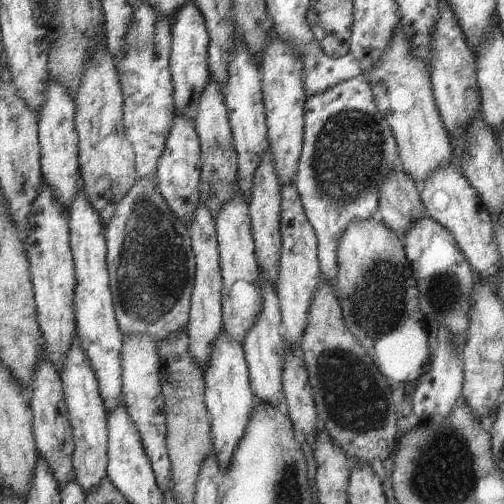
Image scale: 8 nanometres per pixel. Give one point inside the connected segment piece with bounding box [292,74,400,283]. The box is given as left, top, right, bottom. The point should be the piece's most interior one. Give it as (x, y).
(348, 148)

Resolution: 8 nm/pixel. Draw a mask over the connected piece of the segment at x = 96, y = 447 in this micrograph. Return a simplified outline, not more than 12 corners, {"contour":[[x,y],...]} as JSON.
{"contour":[[75,334],[60,369],[85,492],[108,476],[108,413]]}

